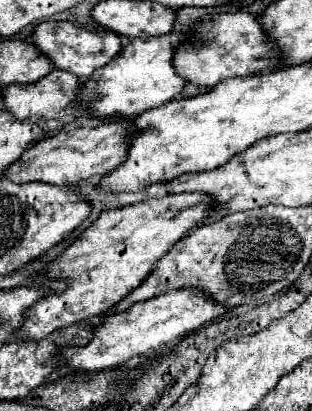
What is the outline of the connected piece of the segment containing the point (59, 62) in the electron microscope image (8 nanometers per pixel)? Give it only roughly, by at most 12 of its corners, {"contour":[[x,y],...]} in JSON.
{"contour":[[44,21],[32,41],[56,69],[88,79],[122,49],[116,33]]}

